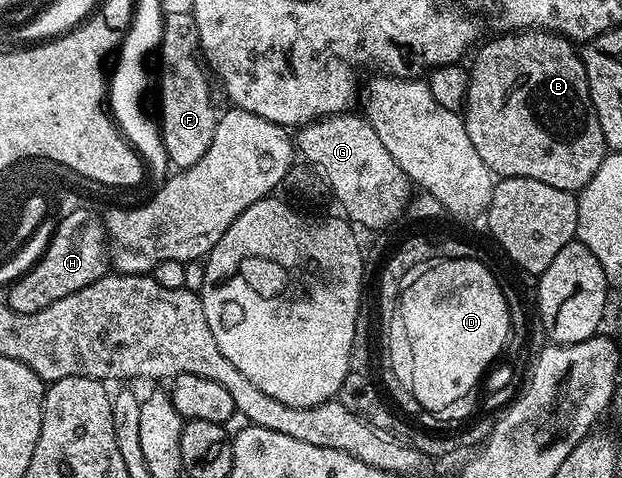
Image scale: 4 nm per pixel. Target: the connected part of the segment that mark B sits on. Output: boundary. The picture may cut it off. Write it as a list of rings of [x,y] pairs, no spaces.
[[[518,30],[499,36],[475,51],[476,59],[468,70],[468,97],[464,99],[462,117],[475,151],[493,175],[500,178],[529,178],[542,180],[550,188],[583,190],[594,172],[598,172],[606,147],[602,124],[598,124],[592,107],[581,51],[571,40],[551,30]]]

